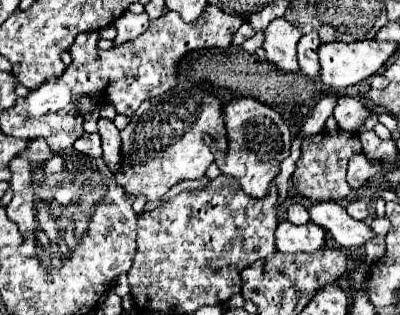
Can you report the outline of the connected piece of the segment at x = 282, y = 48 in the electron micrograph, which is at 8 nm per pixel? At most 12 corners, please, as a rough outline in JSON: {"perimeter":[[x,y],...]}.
{"perimeter":[[284,18],[266,28],[268,62],[298,72],[296,44],[302,34]]}

